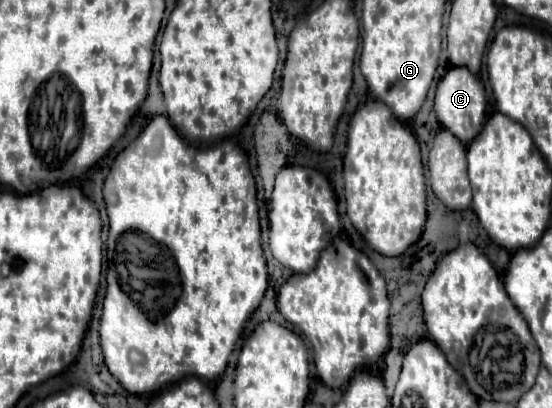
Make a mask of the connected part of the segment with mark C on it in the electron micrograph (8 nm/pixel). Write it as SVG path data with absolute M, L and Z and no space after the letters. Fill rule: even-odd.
M450 68L436 88L434 110L440 126L450 130L464 146L470 144L480 134L486 120L486 94L478 76L470 74L466 68Z

